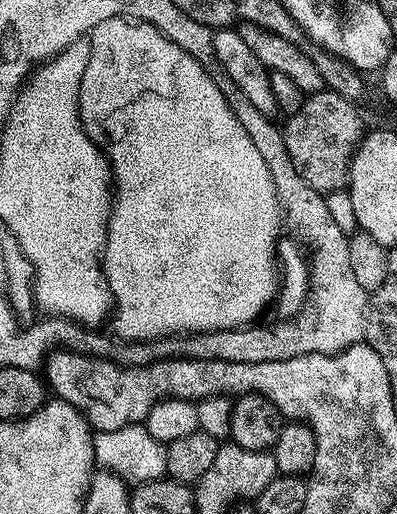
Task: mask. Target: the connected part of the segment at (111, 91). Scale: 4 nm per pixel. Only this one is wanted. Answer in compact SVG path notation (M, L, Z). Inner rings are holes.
M116 17L100 22L98 26L92 29L88 39L91 42L90 60L86 64L86 71L82 76L82 85L79 87L79 108L80 119L83 121L83 128L89 137L97 142L108 140L108 148L106 144L106 155L108 162L112 166L112 175L114 177L114 203L112 206L112 215L108 220L108 237L104 243L104 273L106 274L107 284L111 288L114 309L112 312L112 323L114 322L113 333L121 340L127 343L136 343L138 341L159 340L162 337L191 335L196 336L201 333L219 332L222 329L234 329L251 325L260 316L260 311L271 302L276 300L278 296L278 259L277 259L277 241L282 236L280 231L280 218L282 218L281 208L268 208L268 179L270 176L270 166L266 166L266 158L260 160L248 160L248 152L250 148L250 134L246 134L246 130L242 126L242 122L238 122L238 118L234 114L234 110L226 102L226 98L222 94L222 90L218 88L214 82L214 78L209 75L208 71L193 58L189 52L181 49L172 39L163 32L158 31L156 27L147 21L133 21L127 17ZM144 172L160 172L160 185L157 186L156 192L152 188L148 188L144 192Z

